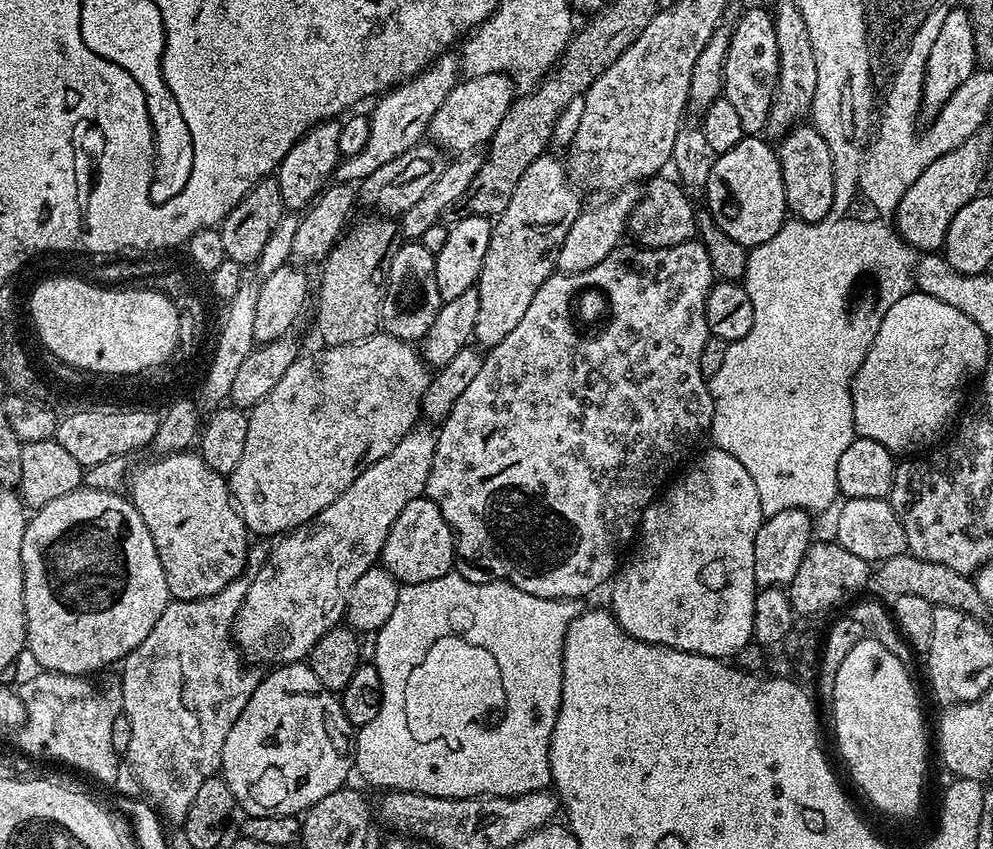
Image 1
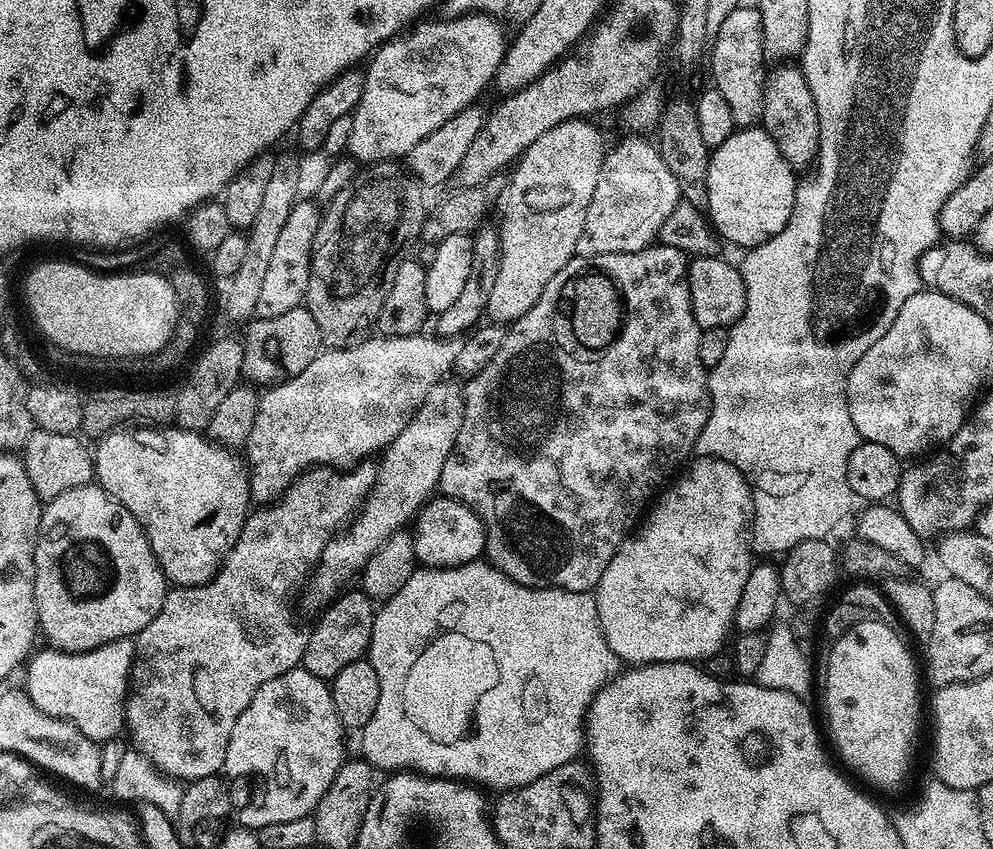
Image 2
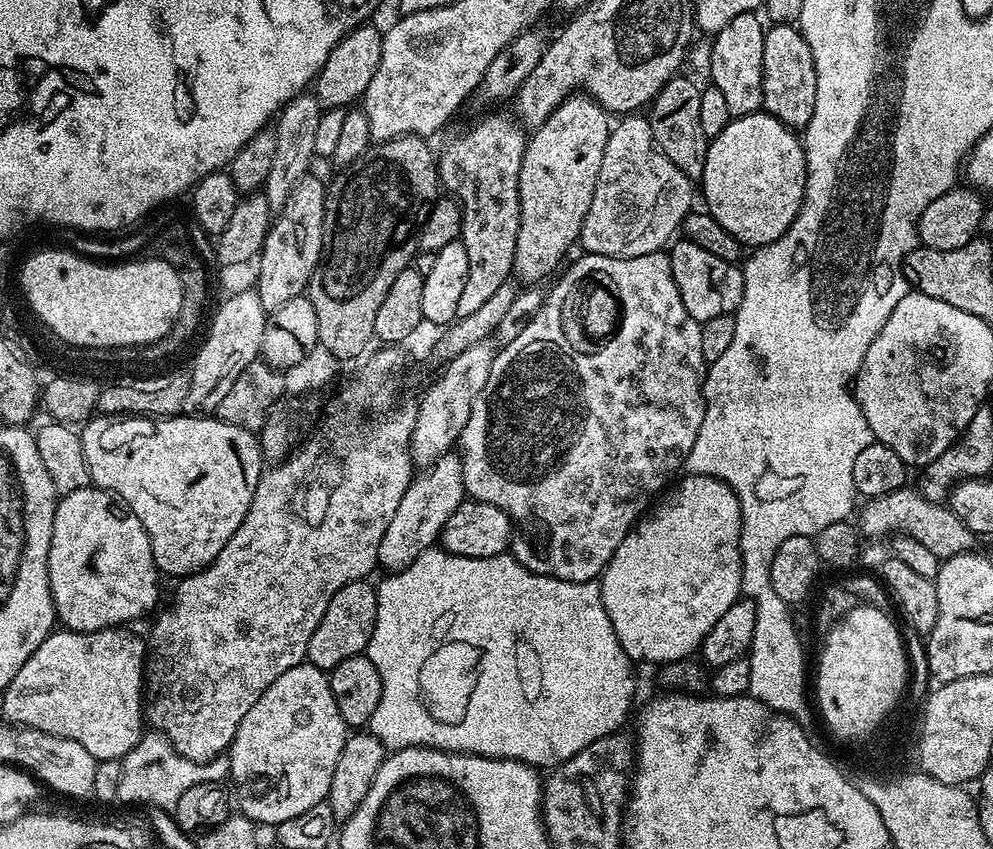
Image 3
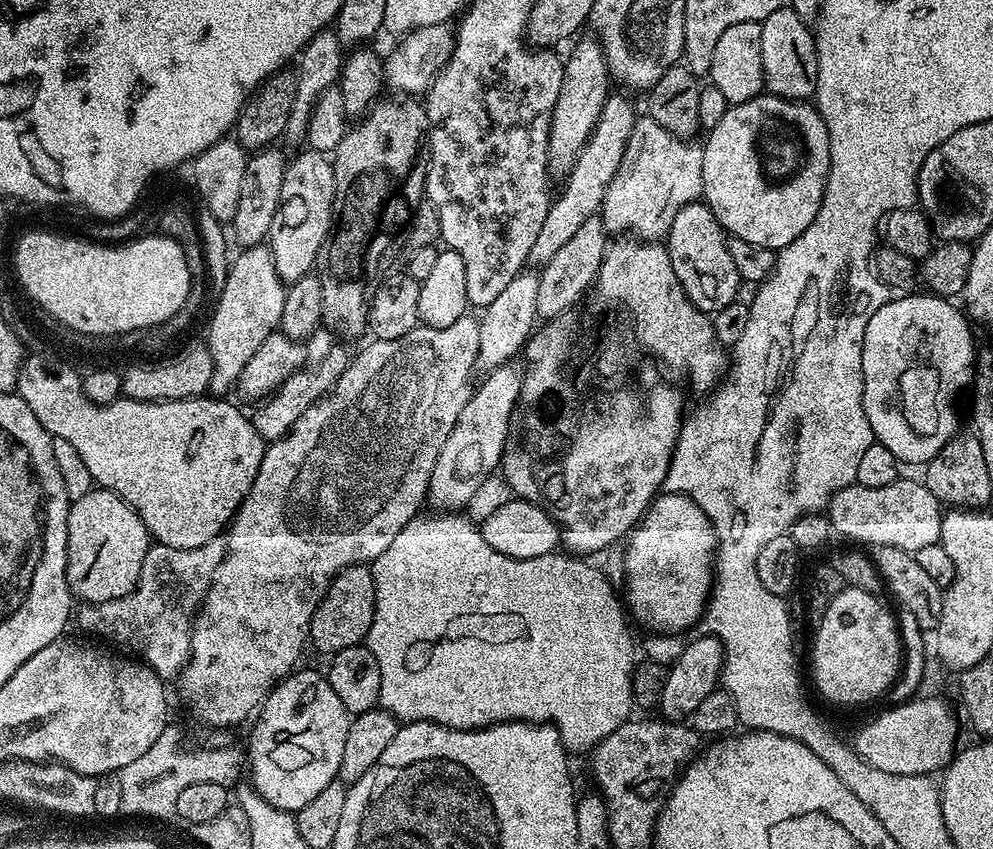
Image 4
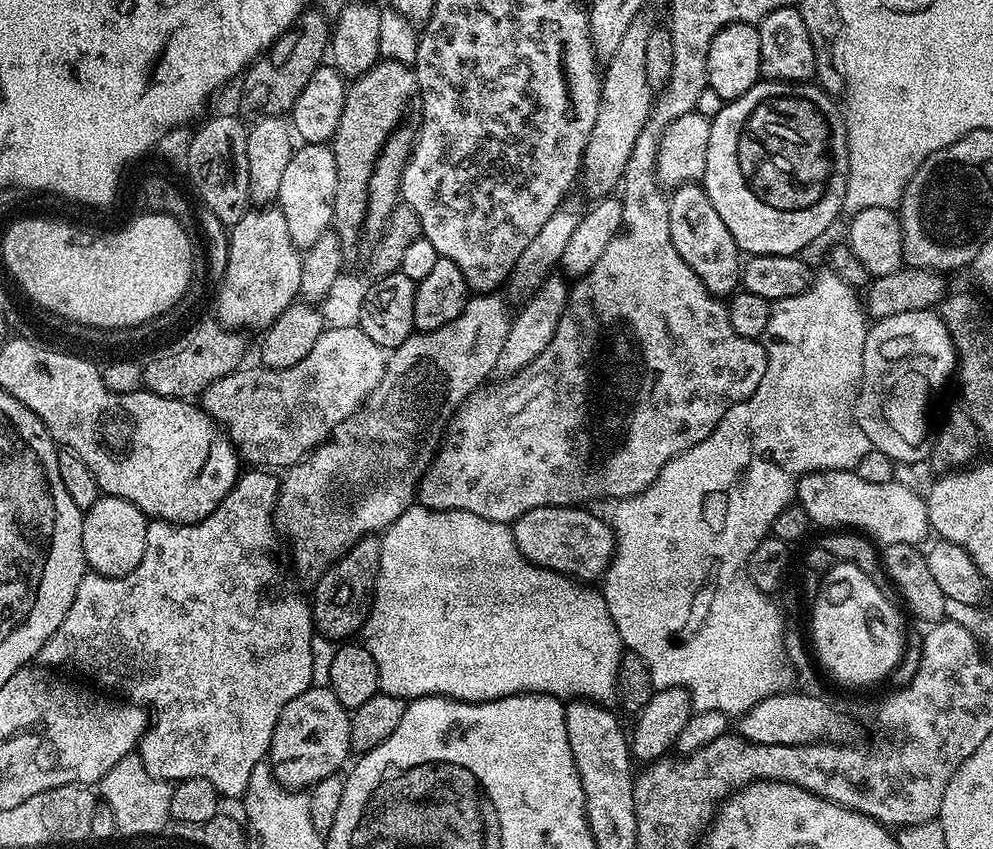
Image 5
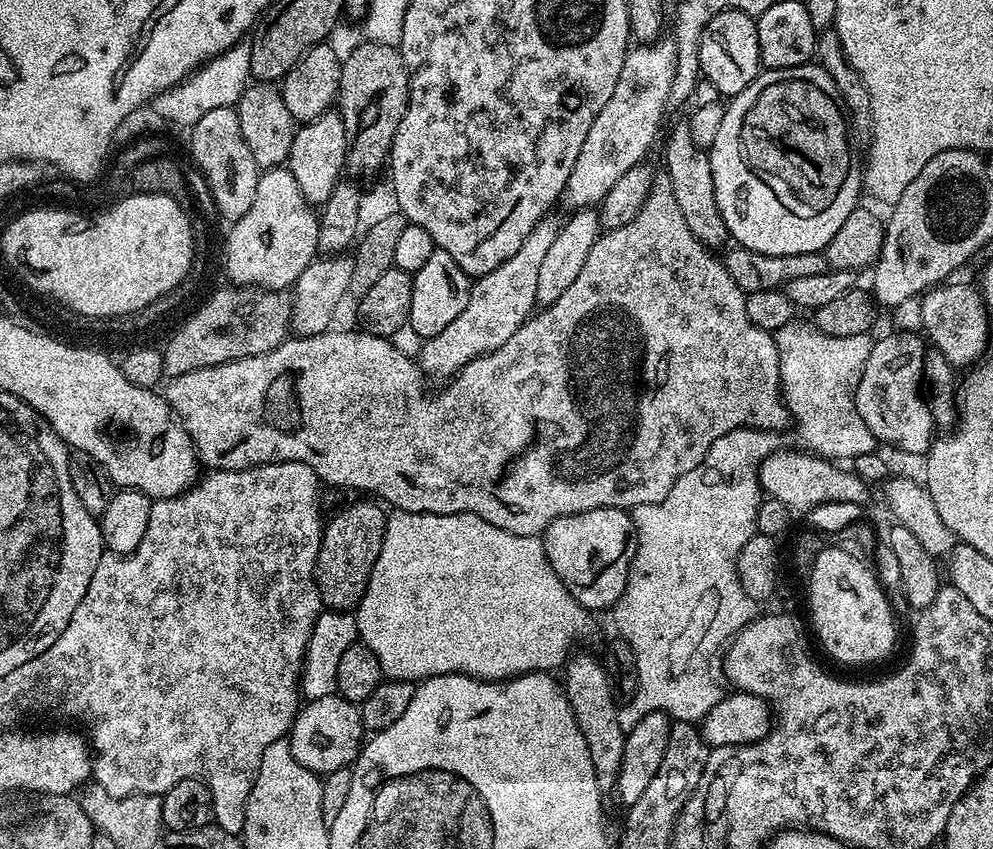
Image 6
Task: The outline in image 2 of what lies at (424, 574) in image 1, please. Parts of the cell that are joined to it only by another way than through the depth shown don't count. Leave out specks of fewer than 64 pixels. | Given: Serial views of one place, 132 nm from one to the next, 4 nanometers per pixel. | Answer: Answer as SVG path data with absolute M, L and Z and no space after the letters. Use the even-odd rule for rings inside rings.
M443 494L437 495L435 498L429 498L422 505L414 517L410 535L417 561L426 568L457 568L460 564L470 564L479 561L484 556L483 522L474 514L474 510L470 510L462 502L458 502L454 498Z

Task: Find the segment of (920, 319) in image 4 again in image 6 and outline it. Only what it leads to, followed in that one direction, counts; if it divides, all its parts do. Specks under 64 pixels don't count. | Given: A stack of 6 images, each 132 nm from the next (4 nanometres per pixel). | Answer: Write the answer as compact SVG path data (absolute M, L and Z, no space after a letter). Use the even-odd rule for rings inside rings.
M896 332L893 336L877 339L870 350L870 358L866 358L866 370L862 370L862 378L856 391L856 412L866 422L869 430L876 435L881 445L889 444L900 452L909 452L912 456L923 457L931 448L934 439L932 412L928 409L928 400L920 393L920 384L924 379L924 353L926 340L923 335L915 336L912 332Z

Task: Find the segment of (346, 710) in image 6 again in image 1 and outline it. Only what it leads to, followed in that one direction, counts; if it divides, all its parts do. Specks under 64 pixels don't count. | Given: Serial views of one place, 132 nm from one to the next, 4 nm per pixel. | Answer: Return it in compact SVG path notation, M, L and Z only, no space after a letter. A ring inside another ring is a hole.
M297 662L294 664L281 664L273 667L272 672L261 675L258 686L254 694L250 694L250 702L246 702L246 710L238 714L238 722L230 726L230 734L226 734L226 746L222 746L222 762L220 763L220 772L224 781L230 786L233 801L240 804L243 810L250 816L300 816L308 811L310 805L326 798L334 790L345 787L349 783L350 777L344 773L344 724L347 722L346 714L340 711L340 701L322 682L318 682L318 677L314 670L310 670L307 663Z

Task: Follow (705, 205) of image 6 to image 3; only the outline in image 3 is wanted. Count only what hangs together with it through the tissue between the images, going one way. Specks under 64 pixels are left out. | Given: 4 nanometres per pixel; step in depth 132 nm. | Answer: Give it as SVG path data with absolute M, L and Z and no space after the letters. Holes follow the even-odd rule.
M687 238L677 239L671 245L668 257L670 270L674 270L674 282L678 282L678 294L682 294L682 303L686 310L690 310L690 318L702 325L710 322L710 318L718 318L721 314L731 316L735 313L744 297L744 273L735 263L710 254Z

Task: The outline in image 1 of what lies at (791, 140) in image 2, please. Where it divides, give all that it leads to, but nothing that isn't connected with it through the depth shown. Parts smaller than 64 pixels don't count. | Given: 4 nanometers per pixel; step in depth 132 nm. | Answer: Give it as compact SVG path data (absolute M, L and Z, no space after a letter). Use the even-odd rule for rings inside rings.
M801 122L791 128L778 144L784 197L788 203L787 211L795 219L808 224L816 224L834 206L834 158L826 138L811 123Z

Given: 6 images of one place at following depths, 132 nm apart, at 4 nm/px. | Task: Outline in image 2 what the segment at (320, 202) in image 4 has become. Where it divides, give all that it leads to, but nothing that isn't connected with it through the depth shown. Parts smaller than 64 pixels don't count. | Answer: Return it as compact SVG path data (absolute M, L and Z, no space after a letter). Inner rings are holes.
M297 200L294 210L290 210L290 218L286 218L282 225L280 237L270 257L270 267L262 277L262 291L258 294L256 307L256 316L259 318L278 318L278 314L286 314L286 310L294 310L304 304L304 295L310 282L312 247L322 215L321 209L309 200Z

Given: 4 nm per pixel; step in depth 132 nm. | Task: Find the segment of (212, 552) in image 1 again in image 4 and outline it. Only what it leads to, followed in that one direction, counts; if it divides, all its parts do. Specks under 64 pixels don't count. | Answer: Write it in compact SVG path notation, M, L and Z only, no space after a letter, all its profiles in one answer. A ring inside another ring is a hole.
M40 354L29 355L21 364L15 391L26 402L26 406L30 406L30 410L34 410L34 418L38 418L38 422L42 422L42 426L47 432L58 438L66 438L66 442L70 442L70 446L74 446L74 450L78 450L82 462L86 462L93 481L99 487L118 494L138 513L142 522L148 527L149 537L157 544L174 546L178 550L190 550L217 539L231 525L232 517L236 515L241 502L246 498L250 486L254 486L258 466L262 466L266 441L258 434L255 423L249 417L247 420L228 398L209 398L207 395L198 396L195 400L129 400L121 398L112 404L96 404L84 393L84 381L81 373L66 365L53 368L52 361Z

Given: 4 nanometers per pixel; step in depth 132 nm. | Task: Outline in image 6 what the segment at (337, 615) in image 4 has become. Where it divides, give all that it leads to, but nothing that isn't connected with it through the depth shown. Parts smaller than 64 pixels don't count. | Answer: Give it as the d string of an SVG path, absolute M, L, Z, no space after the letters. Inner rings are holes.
M356 499L360 500L338 509L329 520L327 517L320 537L320 549L316 559L316 585L320 591L321 605L334 612L347 612L359 604L370 582L370 570L374 562L378 562L378 550L382 550L385 509L375 499Z

